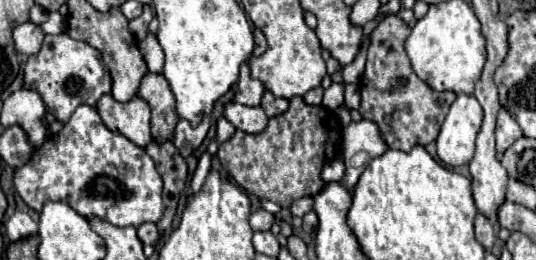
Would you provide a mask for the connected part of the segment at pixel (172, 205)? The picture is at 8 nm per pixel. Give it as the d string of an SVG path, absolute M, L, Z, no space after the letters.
M152 141L146 147L146 153L156 163L156 169L160 173L162 181L164 181L162 197L164 197L166 211L164 211L164 217L156 223L158 233L162 235L172 225L172 219L174 219L174 213L176 213L176 207L178 207L178 199L180 199L180 193L182 193L182 189L186 185L188 167L186 167L186 161L182 159L182 155L176 151L176 147L174 147L172 141L162 143L162 145L158 145L156 141Z

